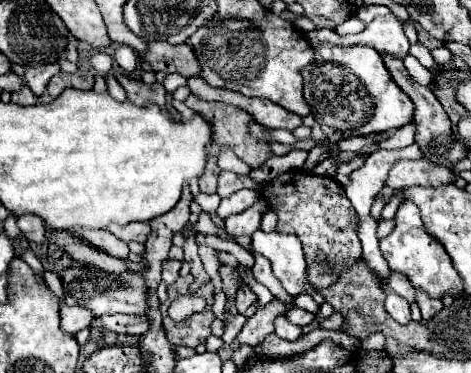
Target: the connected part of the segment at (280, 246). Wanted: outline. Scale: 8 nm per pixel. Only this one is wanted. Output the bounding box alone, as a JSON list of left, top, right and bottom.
[253,231,323,303]

